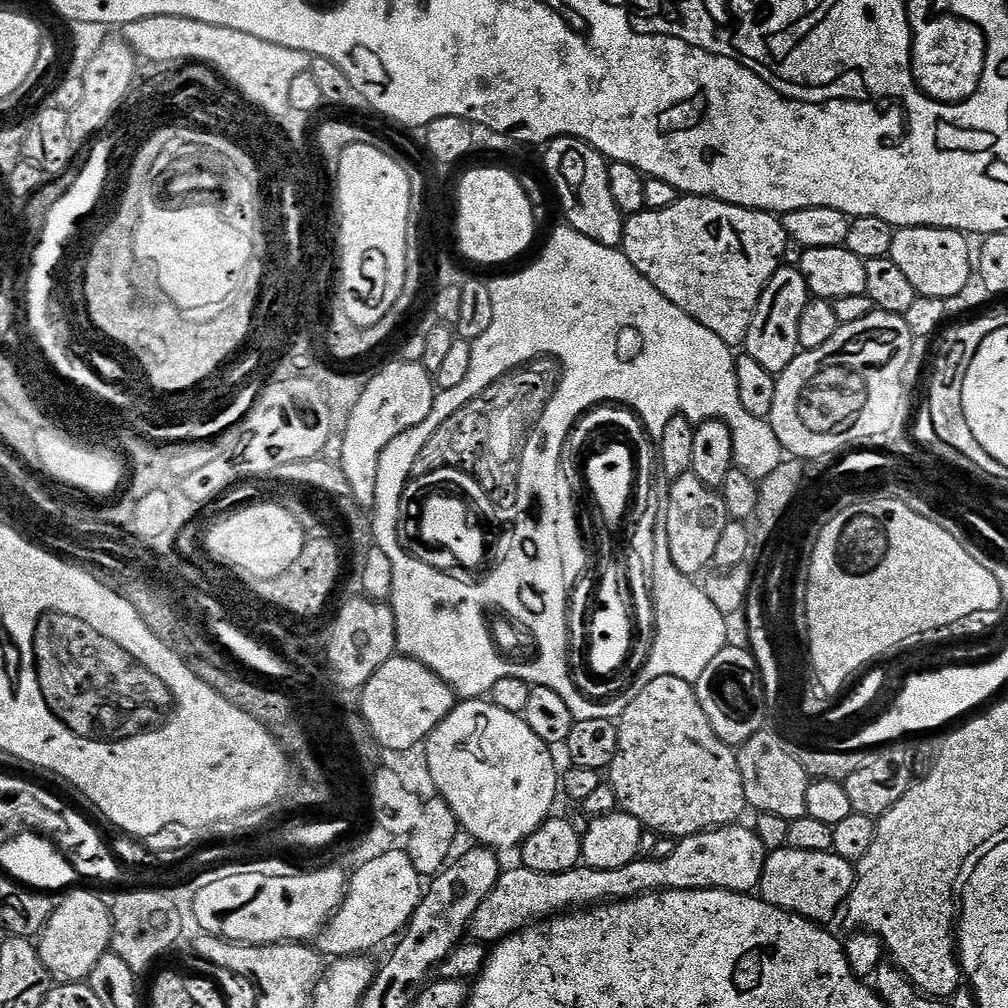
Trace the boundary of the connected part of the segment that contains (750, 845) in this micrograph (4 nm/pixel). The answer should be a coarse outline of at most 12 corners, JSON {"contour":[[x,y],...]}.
{"contour":[[744,822],[618,870],[501,871],[470,932],[533,922],[648,892],[755,893],[766,849]]}

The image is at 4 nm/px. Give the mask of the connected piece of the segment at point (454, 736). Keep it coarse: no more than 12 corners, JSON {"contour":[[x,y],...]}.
{"contour":[[461,699],[428,735],[457,825],[519,849],[553,815],[553,749]]}

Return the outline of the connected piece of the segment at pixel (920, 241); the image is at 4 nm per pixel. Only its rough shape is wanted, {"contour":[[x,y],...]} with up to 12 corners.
{"contour":[[897,228],[888,255],[917,296],[952,302],[974,280],[965,233]]}

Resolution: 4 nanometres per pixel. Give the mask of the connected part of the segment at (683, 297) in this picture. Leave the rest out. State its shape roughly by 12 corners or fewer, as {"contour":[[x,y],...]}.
{"contour":[[684,194],[622,251],[736,350],[788,238],[773,213]]}

